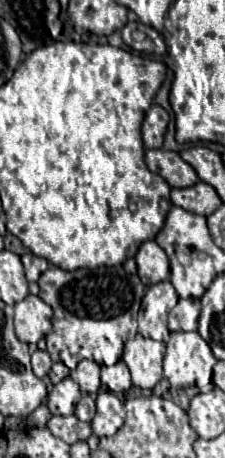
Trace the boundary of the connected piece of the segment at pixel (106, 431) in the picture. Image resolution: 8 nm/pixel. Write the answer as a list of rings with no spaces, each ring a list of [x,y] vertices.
[[[100,390],[96,398],[96,416],[90,422],[92,432],[100,438],[112,436],[124,424],[124,416],[126,416],[126,410],[124,410],[122,400],[118,400],[108,390]]]

